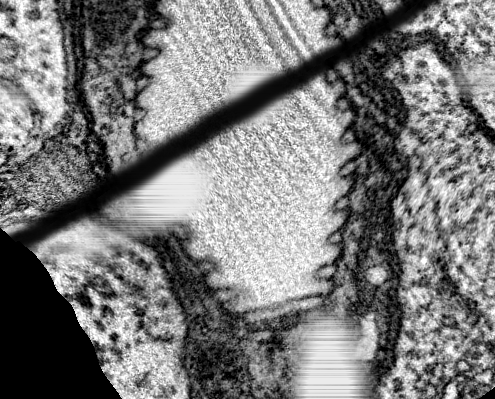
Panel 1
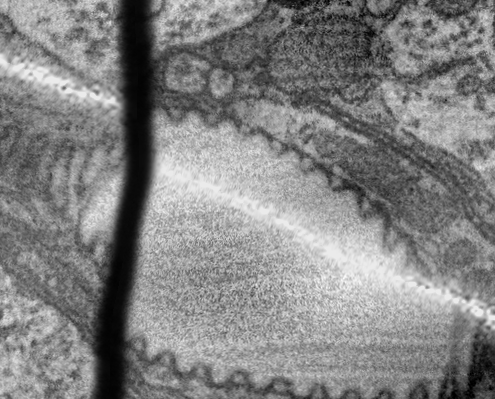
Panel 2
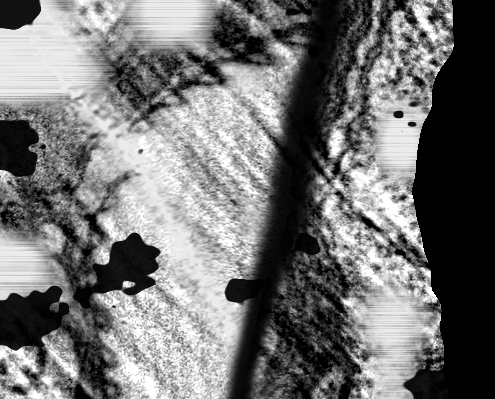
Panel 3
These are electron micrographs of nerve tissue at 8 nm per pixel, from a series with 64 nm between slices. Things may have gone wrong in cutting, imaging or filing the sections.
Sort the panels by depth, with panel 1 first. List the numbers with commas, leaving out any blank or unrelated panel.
1, 2, 3

